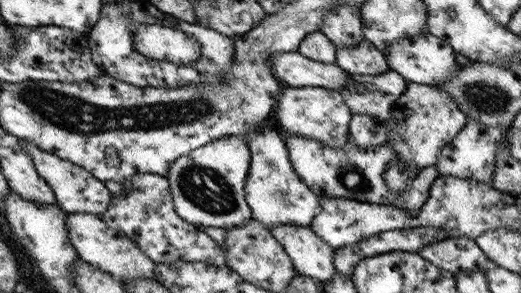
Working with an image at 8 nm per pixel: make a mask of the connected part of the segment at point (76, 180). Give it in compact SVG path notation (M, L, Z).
M19 139L21 148L32 158L36 173L44 180L52 190L55 203L59 209L66 213L86 213L100 217L108 205L111 193L107 187L81 166L74 165L69 161L60 159L55 155L40 151L35 145L27 143L25 139Z

